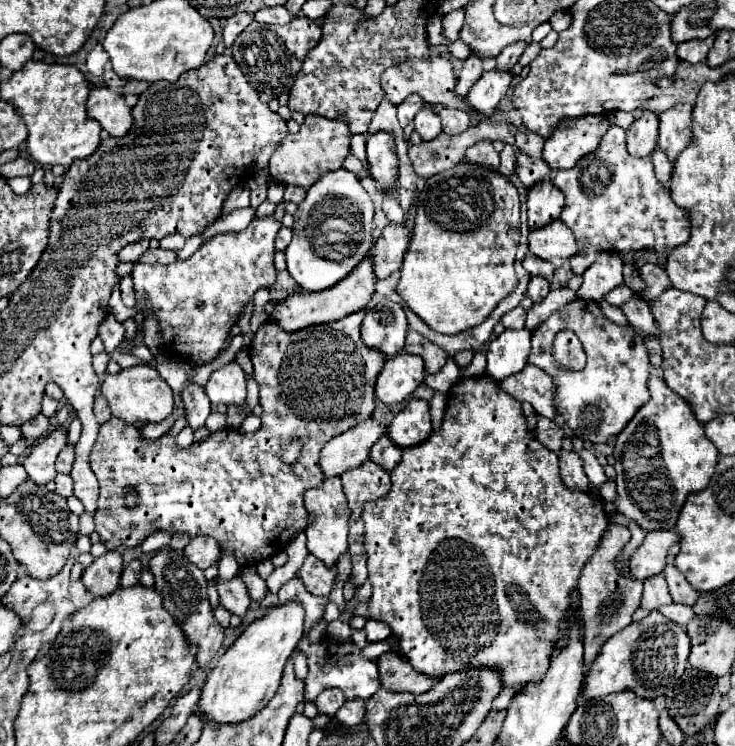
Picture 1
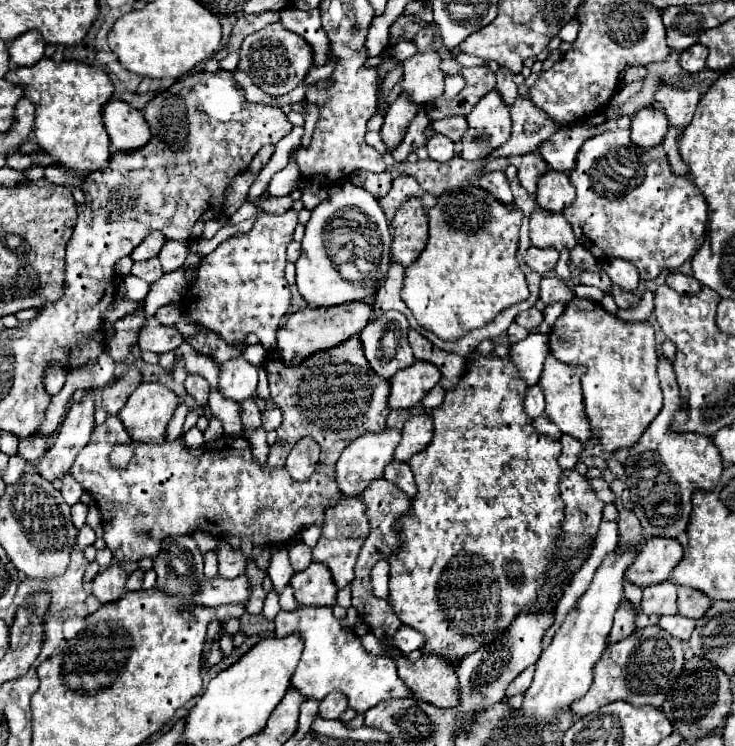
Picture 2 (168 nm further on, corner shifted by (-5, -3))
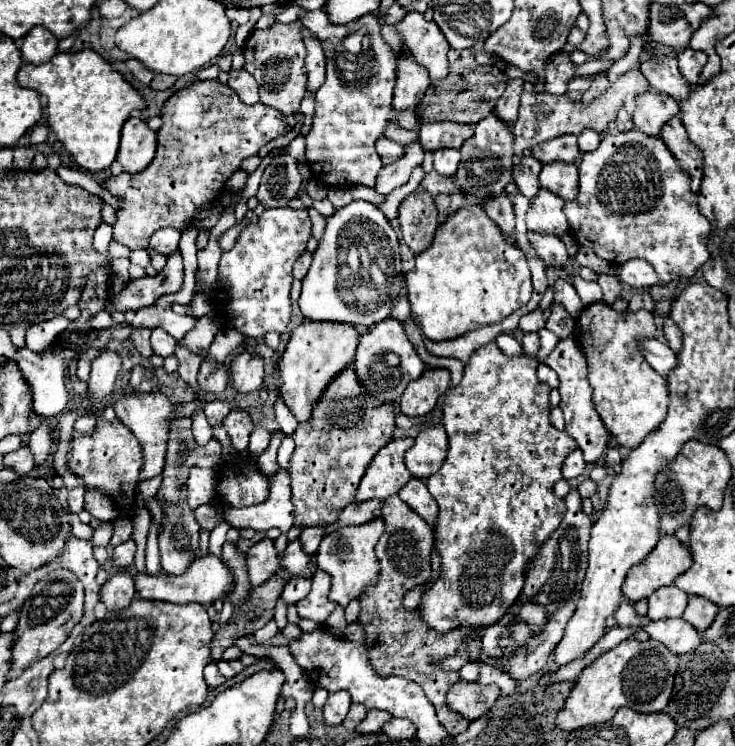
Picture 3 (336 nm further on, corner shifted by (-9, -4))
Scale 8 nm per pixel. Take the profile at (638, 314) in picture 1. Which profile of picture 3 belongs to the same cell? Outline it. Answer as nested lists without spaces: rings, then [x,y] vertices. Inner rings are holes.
[[[599,275],[599,287],[603,289],[603,301],[607,305],[613,305],[617,299],[621,299],[621,281],[617,279],[617,275]]]

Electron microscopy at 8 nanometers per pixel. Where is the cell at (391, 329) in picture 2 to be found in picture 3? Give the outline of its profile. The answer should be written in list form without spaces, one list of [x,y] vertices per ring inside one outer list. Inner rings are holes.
[[[393,317],[379,321],[379,325],[375,323],[375,327],[371,327],[371,331],[361,335],[353,367],[355,367],[359,381],[367,387],[367,393],[377,397],[379,403],[399,401],[407,383],[417,379],[425,371],[423,361],[419,359],[419,355],[415,353],[413,345],[409,343],[409,339],[405,335],[403,323]]]

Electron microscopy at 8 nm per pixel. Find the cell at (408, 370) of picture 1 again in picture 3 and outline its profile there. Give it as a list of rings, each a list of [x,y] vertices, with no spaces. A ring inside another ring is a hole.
[[[427,369],[423,375],[407,385],[403,397],[399,401],[399,411],[403,415],[425,415],[429,413],[439,397],[449,387],[449,371],[447,369]]]

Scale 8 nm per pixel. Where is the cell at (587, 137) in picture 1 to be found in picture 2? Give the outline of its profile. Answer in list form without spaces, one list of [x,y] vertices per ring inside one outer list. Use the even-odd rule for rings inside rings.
[[[569,124],[559,132],[555,132],[551,138],[543,140],[539,146],[539,154],[549,164],[549,168],[569,172],[575,168],[575,158],[583,142],[603,130],[605,130],[603,126],[585,128],[583,124]]]

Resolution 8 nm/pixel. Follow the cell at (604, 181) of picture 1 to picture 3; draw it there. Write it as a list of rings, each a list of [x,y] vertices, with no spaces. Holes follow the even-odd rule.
[[[637,129],[627,133],[607,133],[595,151],[583,153],[579,163],[579,195],[575,201],[565,203],[571,235],[581,247],[593,249],[601,259],[621,265],[629,259],[645,259],[655,267],[661,283],[679,277],[691,277],[707,259],[707,239],[711,225],[701,215],[697,193],[691,193],[691,179],[679,167],[679,161],[661,137],[647,137]]]

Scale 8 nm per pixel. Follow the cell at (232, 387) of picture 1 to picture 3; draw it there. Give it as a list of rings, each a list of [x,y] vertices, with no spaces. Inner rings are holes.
[[[241,351],[231,363],[231,385],[237,393],[245,395],[263,387],[265,371],[263,359],[253,351]]]

